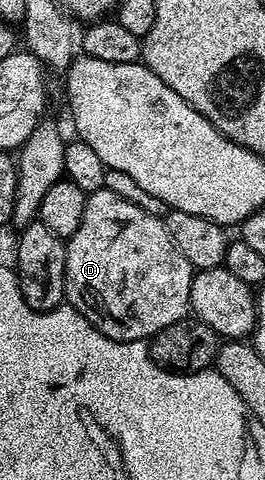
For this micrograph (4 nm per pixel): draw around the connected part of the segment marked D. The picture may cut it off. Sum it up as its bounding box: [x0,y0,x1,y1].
[65,187,196,341]

